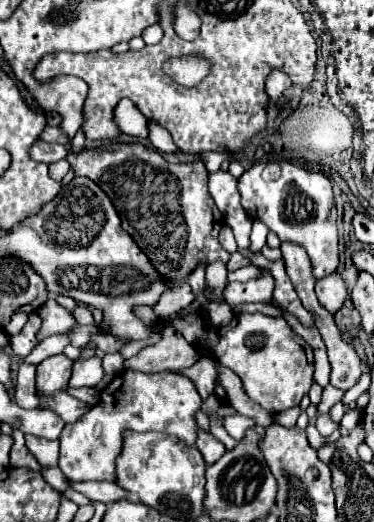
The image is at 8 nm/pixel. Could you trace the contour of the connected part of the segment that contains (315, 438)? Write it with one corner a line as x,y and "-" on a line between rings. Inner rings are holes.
309,424
309,428
305,430
307,432
307,440
309,440
309,444
315,448
315,450
319,450
321,446
325,446
325,444
329,444
329,442
333,442
333,440
337,440
340,437
340,429
339,427
331,434
331,436
327,436
327,438
323,438
319,432
317,432
317,428
313,426
313,424

